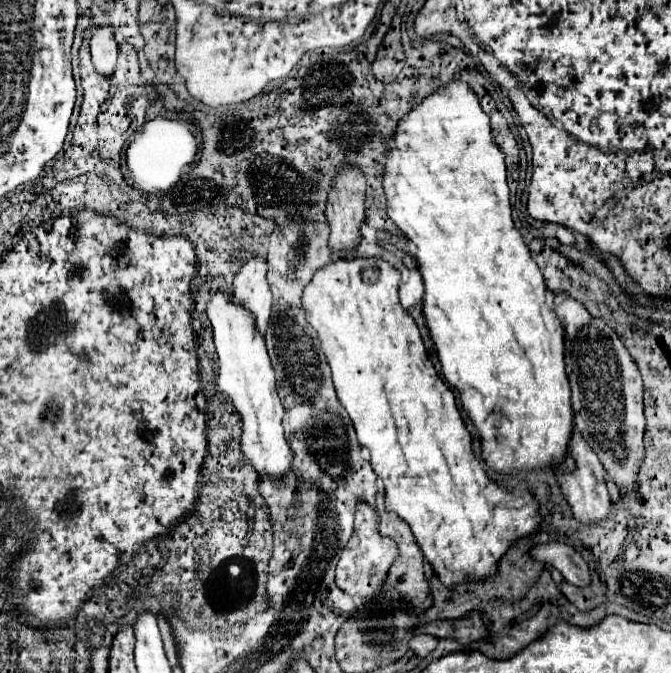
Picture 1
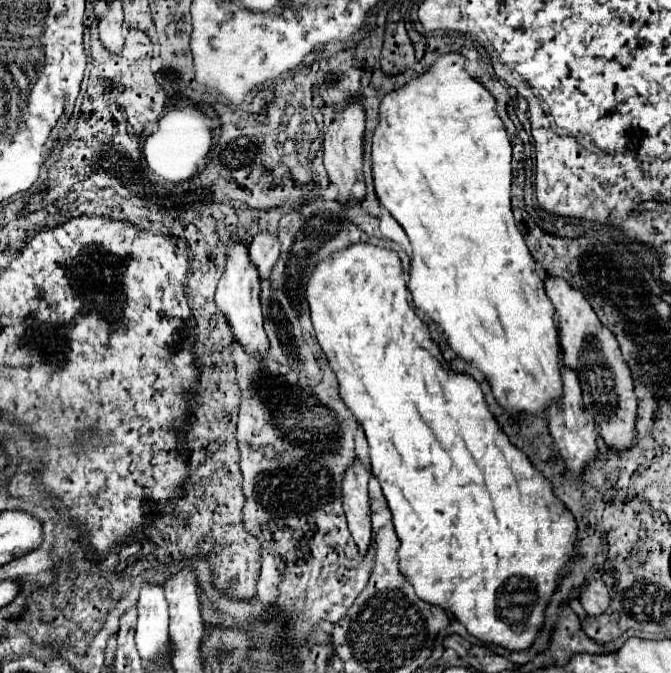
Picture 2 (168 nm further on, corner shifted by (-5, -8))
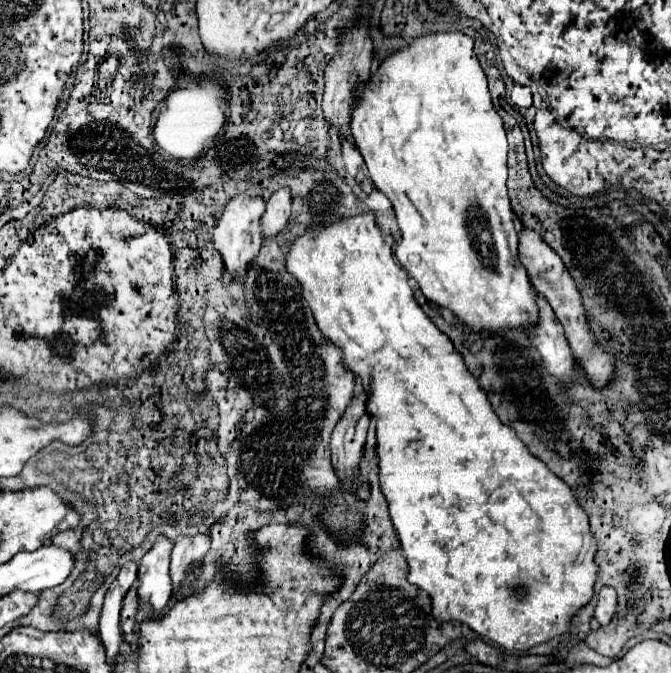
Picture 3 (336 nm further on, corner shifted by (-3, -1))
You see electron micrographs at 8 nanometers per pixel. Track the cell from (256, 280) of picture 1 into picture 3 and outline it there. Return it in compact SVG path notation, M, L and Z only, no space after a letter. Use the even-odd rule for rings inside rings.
M279 189L275 191L269 199L267 199L267 205L265 205L265 215L261 217L261 231L263 231L263 237L273 237L277 235L287 219L289 219L289 213L291 213L291 195L289 195L289 189Z

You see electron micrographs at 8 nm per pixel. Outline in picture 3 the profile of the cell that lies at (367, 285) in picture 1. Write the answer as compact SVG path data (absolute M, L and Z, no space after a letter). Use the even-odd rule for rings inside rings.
M357 215L349 219L335 221L327 227L311 229L303 233L291 247L291 253L287 257L287 269L299 279L303 297L309 303L313 317L319 325L319 331L337 347L343 351L343 363L345 369L355 375L355 379L361 381L365 393L367 393L367 411L375 419L375 435L377 435L377 455L379 455L379 481L381 491L389 503L389 515L395 525L395 531L401 541L401 549L405 551L405 559L409 565L407 579L409 583L421 587L429 593L433 603L433 615L439 621L461 621L469 625L482 639L493 643L506 651L525 651L533 645L547 643L555 635L561 635L567 631L571 617L579 607L589 603L593 597L593 583L597 565L593 561L597 543L595 537L591 541L589 531L589 519L585 511L575 501L571 489L547 469L547 465L529 453L525 443L517 439L517 433L503 425L493 411L485 391L477 383L477 379L469 373L465 367L463 355L453 347L451 339L435 327L435 323L423 313L421 305L413 297L413 289L407 283L405 269L395 261L393 255L395 239L391 235L385 235L379 231L379 227L373 221L373 215Z

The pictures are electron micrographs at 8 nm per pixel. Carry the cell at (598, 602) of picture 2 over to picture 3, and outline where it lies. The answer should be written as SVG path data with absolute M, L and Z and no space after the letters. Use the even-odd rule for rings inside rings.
M601 587L599 591L599 601L595 605L595 619L601 623L601 625L607 625L613 617L617 609L617 593L613 587Z

